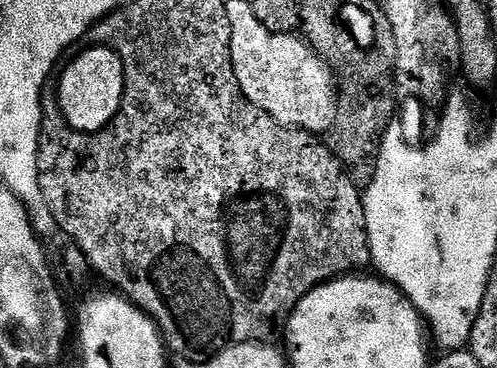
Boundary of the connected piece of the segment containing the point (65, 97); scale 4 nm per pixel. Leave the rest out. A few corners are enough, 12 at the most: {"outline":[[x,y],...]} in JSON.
{"outline":[[91,47],[59,82],[71,129],[94,134],[122,106],[123,61]]}

